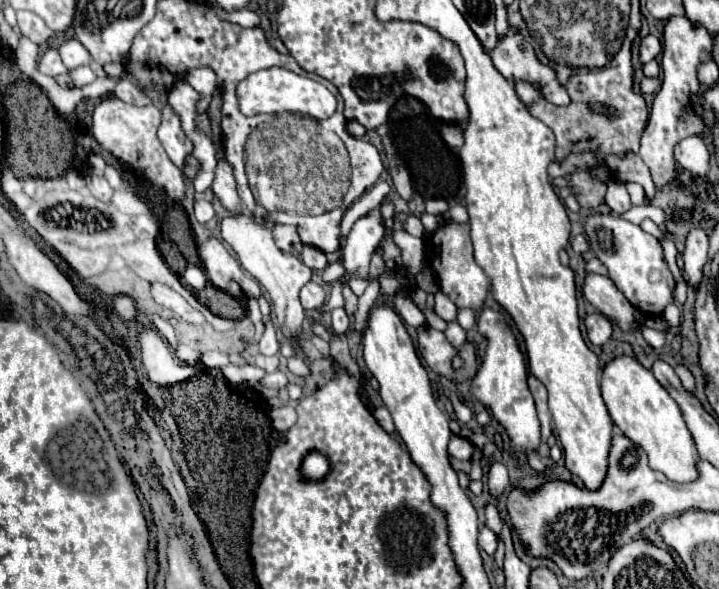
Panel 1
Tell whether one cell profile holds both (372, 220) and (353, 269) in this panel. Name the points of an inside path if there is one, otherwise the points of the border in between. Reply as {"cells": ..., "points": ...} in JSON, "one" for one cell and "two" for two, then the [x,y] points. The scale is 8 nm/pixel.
{"cells":"one","points":[[360,236]]}

